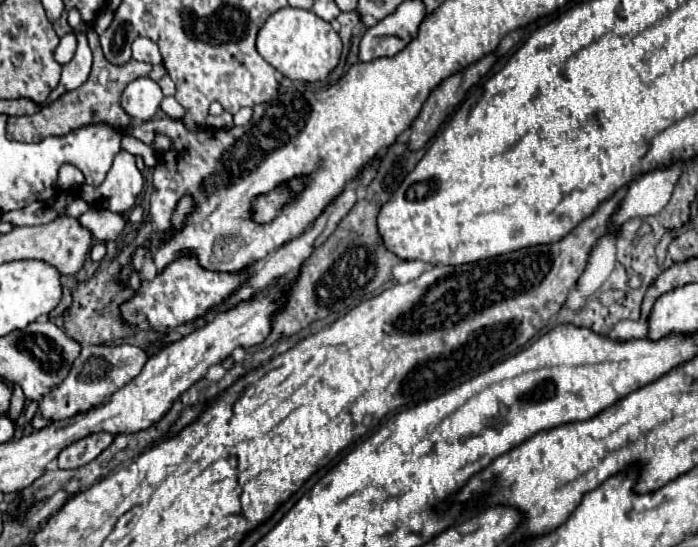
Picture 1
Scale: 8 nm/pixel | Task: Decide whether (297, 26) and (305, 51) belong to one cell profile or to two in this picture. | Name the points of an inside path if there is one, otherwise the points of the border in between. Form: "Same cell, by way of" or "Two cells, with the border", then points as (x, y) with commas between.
Same cell, by way of (307, 38)

